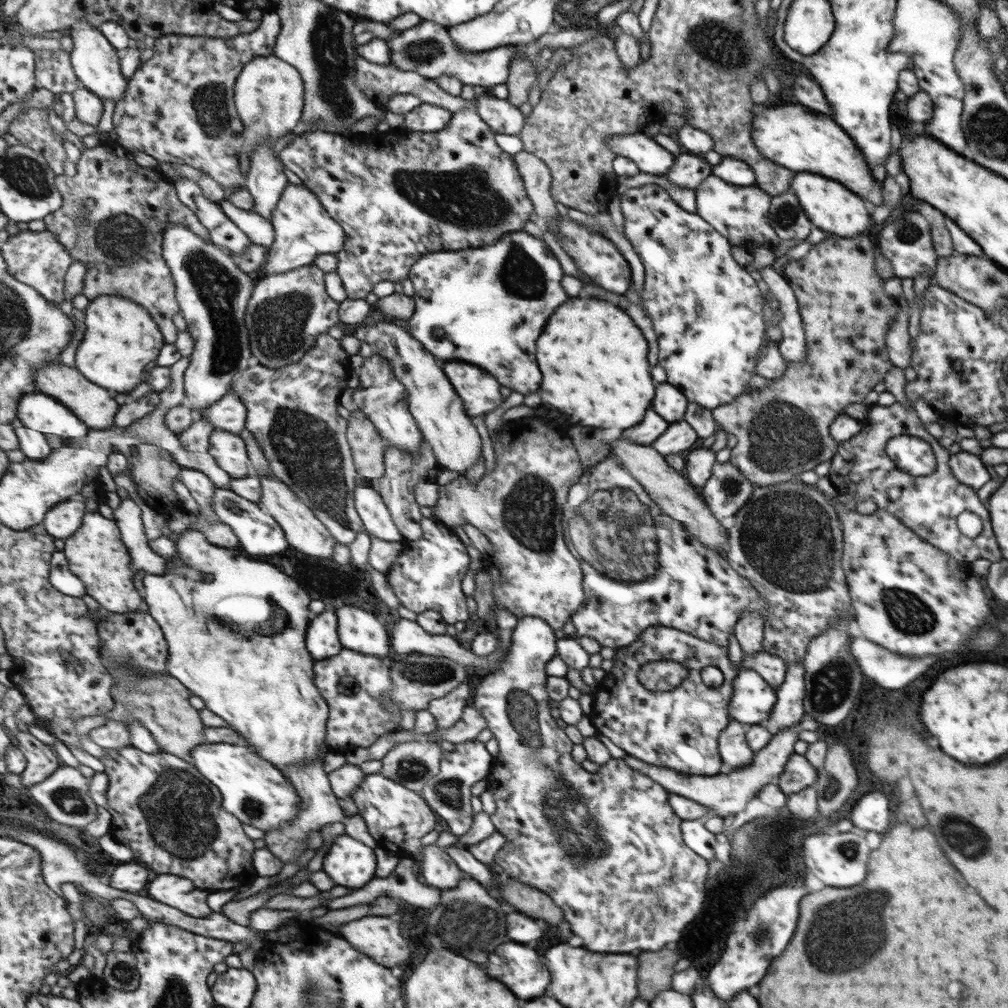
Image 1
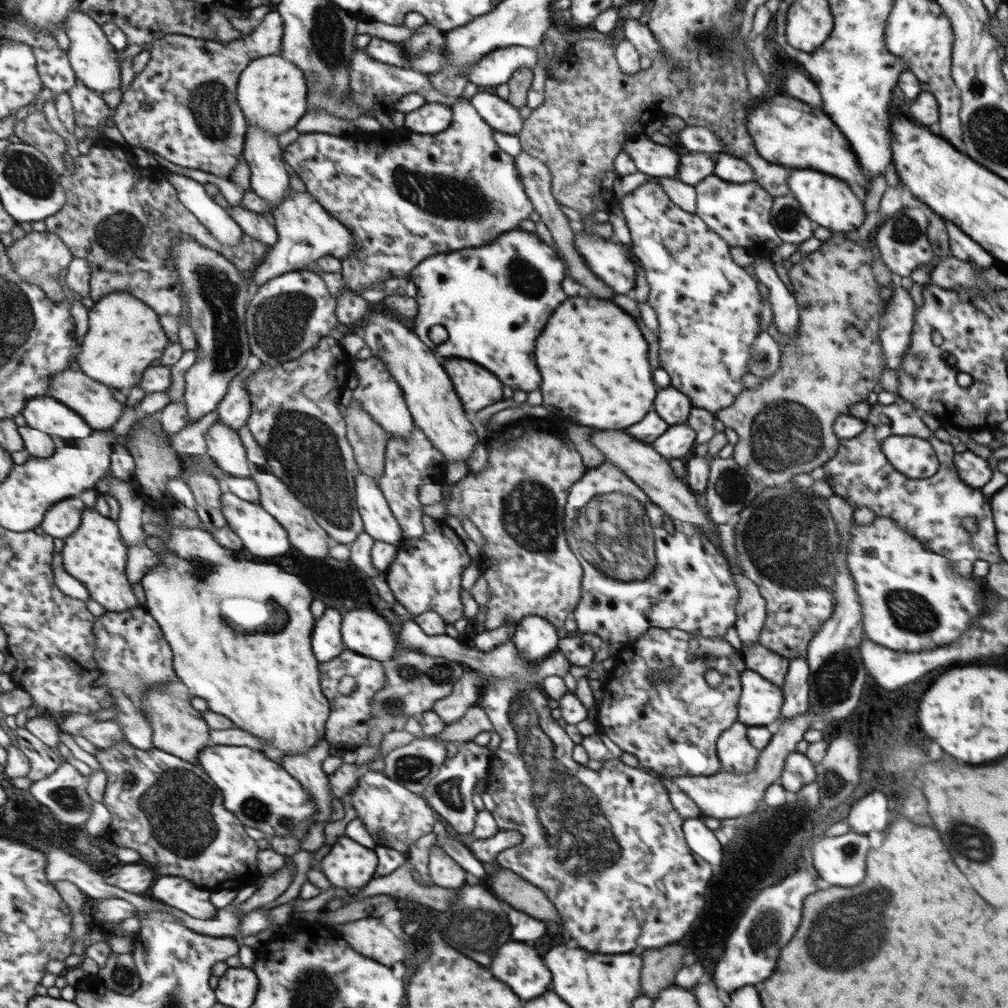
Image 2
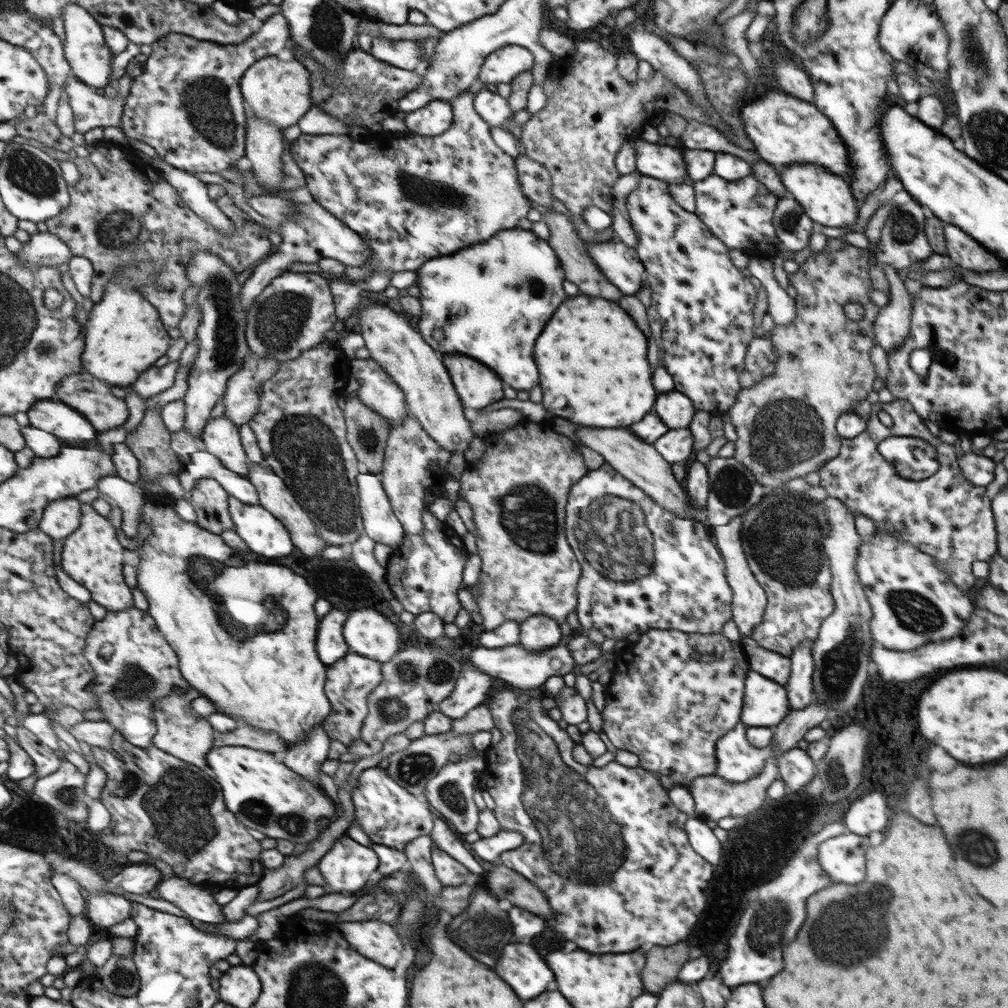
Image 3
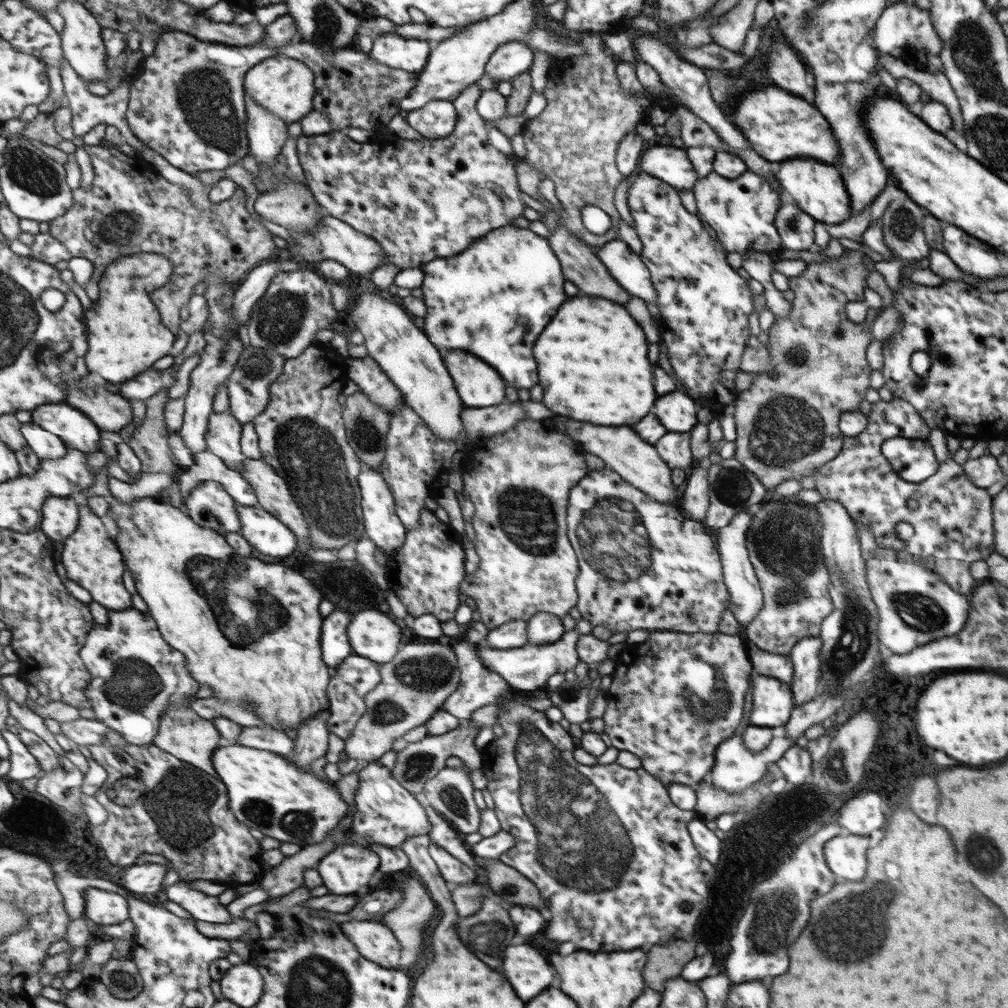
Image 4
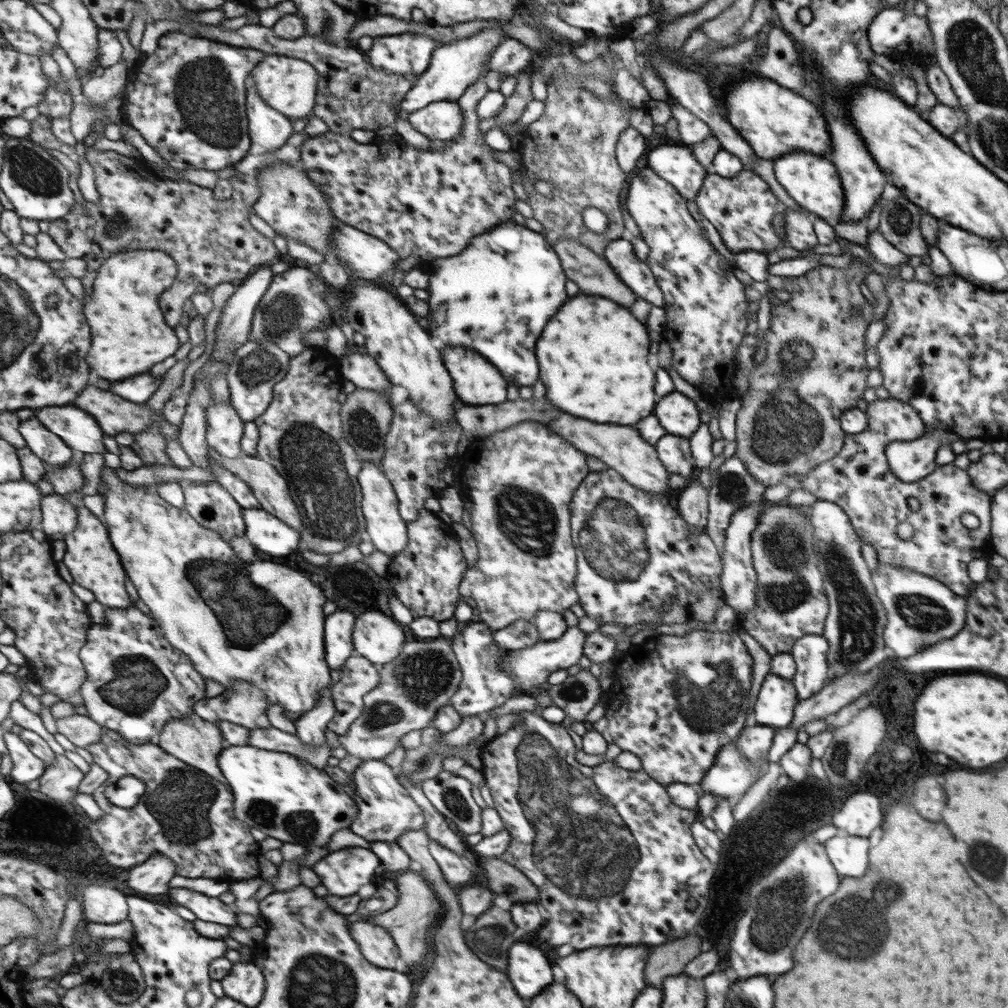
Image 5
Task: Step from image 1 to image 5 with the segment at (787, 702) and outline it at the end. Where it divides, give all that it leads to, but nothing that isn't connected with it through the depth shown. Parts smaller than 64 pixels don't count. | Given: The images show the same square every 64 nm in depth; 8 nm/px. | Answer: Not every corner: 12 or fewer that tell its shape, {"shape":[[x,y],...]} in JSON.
{"shape":[[805,635],[789,654],[798,700],[815,695],[828,681],[822,635]]}

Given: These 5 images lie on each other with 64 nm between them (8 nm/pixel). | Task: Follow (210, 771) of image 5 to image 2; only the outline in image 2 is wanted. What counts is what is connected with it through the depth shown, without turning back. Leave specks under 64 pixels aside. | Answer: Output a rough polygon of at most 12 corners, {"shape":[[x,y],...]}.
{"shape":[[185,683],[148,690],[154,747],[199,765],[212,729]]}

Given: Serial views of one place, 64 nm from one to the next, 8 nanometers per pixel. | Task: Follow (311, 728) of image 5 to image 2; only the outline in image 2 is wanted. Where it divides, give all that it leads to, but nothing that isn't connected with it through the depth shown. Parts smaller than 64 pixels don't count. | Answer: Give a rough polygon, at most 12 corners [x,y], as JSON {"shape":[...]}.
{"shape":[[330,742],[282,759],[317,800],[315,822],[333,814],[330,775],[323,770]]}

